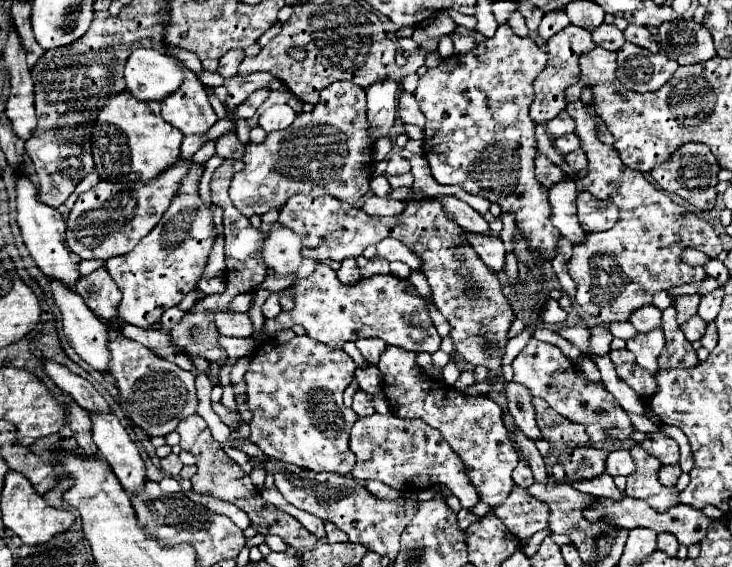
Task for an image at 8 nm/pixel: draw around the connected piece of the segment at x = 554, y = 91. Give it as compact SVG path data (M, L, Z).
M565 27L563 31L559 31L557 35L553 35L547 41L547 65L545 69L539 73L539 77L535 79L535 101L531 103L531 119L535 123L547 123L549 119L553 119L555 115L561 113L561 109L565 109L567 99L565 99L565 89L573 83L579 81L579 57L587 51L591 51L593 47L597 47L591 39L591 33L579 27Z

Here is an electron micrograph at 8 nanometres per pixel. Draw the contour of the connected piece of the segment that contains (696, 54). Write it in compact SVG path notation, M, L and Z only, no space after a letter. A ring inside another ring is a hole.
M669 21L659 27L661 53L679 65L693 65L715 57L713 39L707 27L695 21Z

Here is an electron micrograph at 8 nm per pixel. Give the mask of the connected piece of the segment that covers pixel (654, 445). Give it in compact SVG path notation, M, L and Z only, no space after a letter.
M659 431L659 433L649 433L649 435L641 441L641 447L643 447L649 455L657 457L663 465L673 465L673 463L679 461L679 445L677 445L671 437L663 435L661 431Z

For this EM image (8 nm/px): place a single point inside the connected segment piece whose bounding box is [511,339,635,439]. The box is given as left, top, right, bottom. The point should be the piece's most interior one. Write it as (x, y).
(543, 368)

